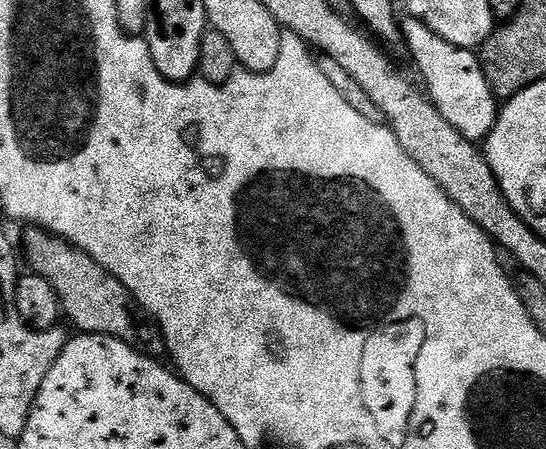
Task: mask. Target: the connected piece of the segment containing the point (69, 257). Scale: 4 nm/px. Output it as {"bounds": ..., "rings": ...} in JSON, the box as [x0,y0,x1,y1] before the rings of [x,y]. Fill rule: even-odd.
{"bounds":[22,226,167,358],"rings":[[[30,226],[25,230],[22,244],[26,247],[29,271],[44,278],[48,286],[56,290],[65,319],[70,319],[79,333],[111,336],[151,358],[167,355],[166,342],[158,331],[158,325],[138,307],[134,295],[112,273],[100,267],[87,252],[45,228]]]}

